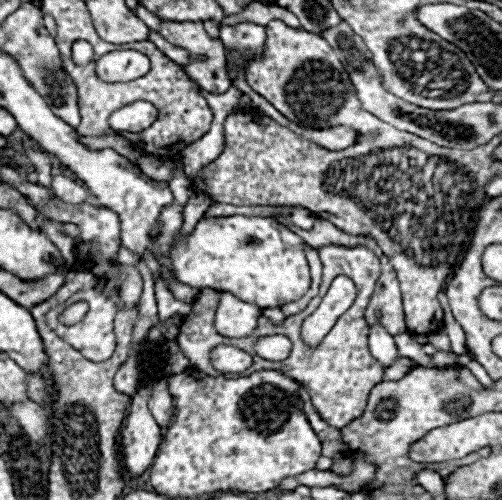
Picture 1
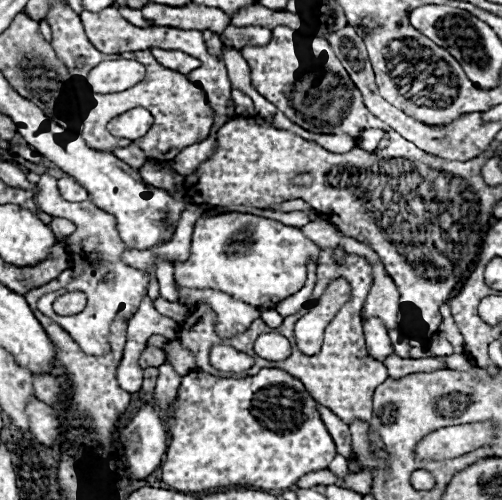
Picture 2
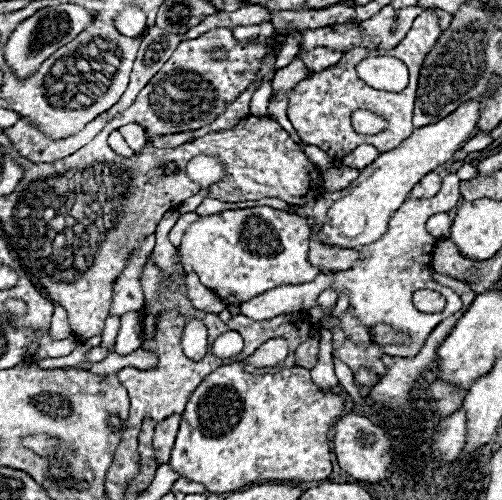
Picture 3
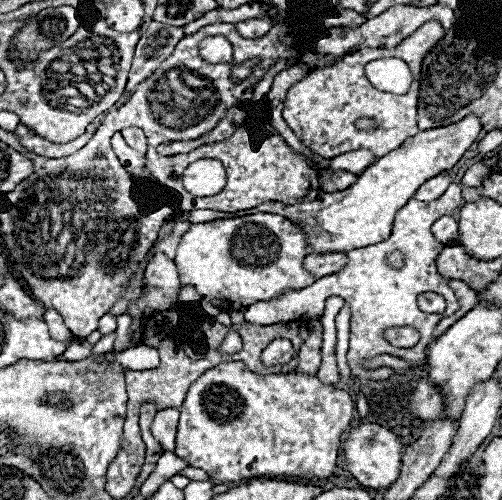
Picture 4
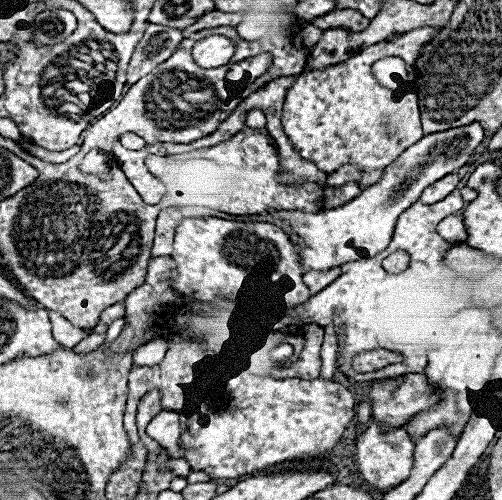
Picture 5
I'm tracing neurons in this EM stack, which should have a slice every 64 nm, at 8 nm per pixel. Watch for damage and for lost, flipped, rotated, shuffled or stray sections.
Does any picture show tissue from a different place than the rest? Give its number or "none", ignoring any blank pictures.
none

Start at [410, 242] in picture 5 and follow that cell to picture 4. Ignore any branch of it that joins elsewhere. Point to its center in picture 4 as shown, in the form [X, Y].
[380, 297]

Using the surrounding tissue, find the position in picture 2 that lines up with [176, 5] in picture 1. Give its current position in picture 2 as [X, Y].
[173, 11]

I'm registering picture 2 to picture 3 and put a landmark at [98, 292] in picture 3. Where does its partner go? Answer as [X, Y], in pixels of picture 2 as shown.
[407, 294]

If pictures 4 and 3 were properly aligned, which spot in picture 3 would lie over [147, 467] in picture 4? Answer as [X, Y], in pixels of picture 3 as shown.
[146, 478]

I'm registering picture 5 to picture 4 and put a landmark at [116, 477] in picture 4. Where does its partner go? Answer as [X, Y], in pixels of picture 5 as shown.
[115, 482]

